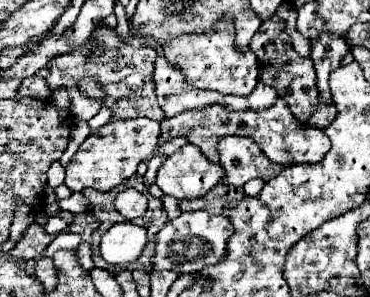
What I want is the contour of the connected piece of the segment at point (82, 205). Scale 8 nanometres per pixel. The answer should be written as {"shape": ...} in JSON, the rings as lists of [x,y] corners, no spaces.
{"shape":[[[72,193],[68,199],[62,199],[58,201],[62,209],[66,211],[72,211],[72,213],[88,213],[90,207],[88,207],[88,199],[84,199],[82,193]]]}

